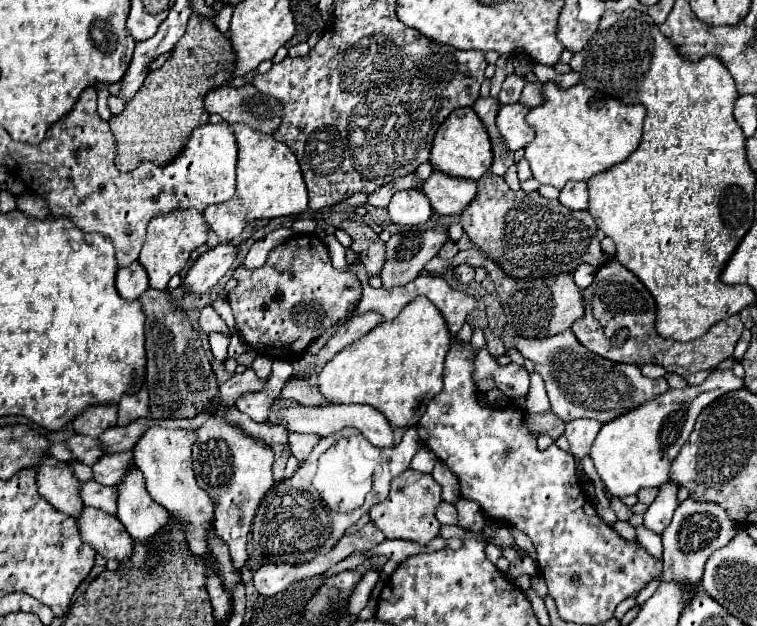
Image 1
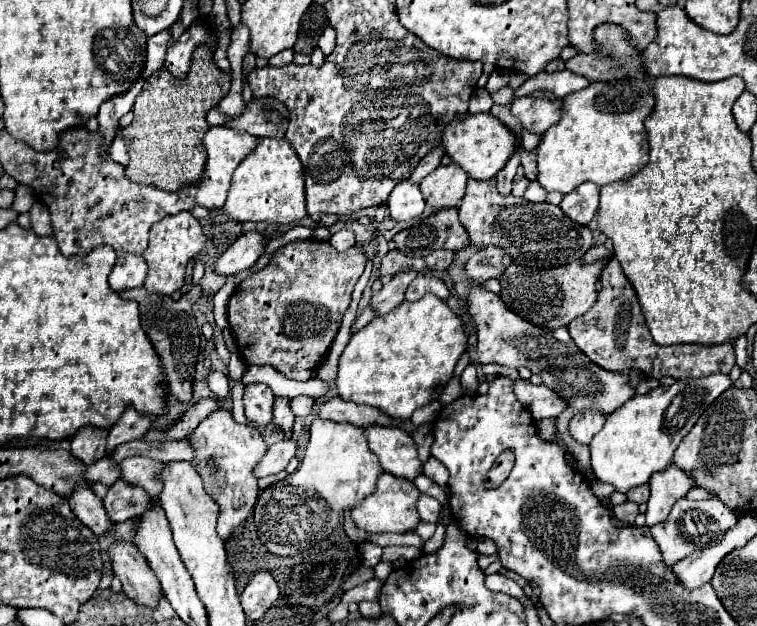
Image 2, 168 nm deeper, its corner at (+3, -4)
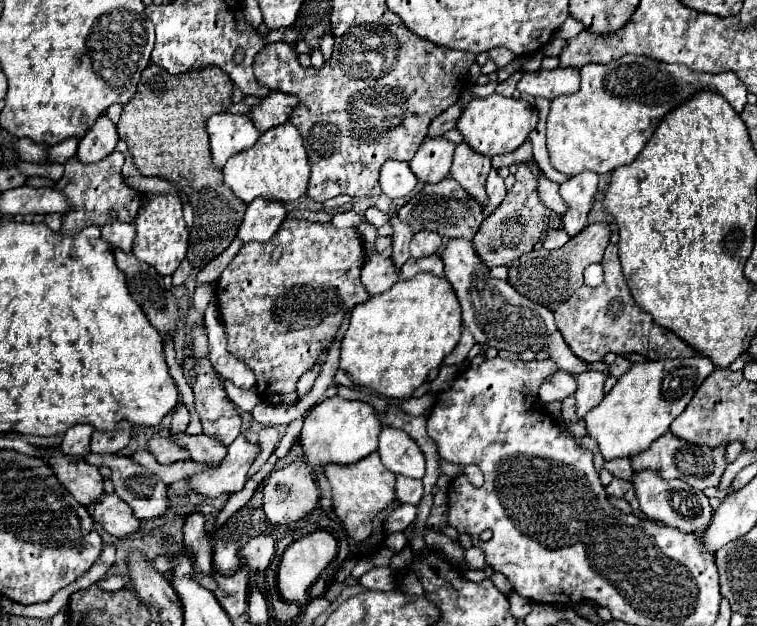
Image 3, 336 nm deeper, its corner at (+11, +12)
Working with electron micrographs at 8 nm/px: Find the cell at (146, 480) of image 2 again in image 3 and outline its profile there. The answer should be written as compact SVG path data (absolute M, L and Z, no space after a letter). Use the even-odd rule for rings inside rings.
M161 436L149 440L149 452L157 458L159 464L173 464L179 460L191 460L189 452L183 446L171 442L171 438L161 438Z

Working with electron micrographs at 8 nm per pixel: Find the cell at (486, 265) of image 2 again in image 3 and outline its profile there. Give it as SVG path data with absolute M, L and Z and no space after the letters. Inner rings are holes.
M521 164L515 174L515 184L507 192L503 204L481 224L479 232L473 238L477 254L483 258L483 262L493 268L493 266L509 266L513 260L521 258L523 254L531 252L535 244L543 242L547 230L561 230L563 228L563 218L549 210L539 194L537 194L537 176L531 172L527 164Z

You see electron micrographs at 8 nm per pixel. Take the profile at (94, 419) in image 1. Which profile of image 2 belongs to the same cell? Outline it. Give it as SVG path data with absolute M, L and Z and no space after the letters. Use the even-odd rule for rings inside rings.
M79 428L77 434L71 438L71 452L75 458L79 458L83 464L91 464L105 456L105 440L107 430L105 428Z

